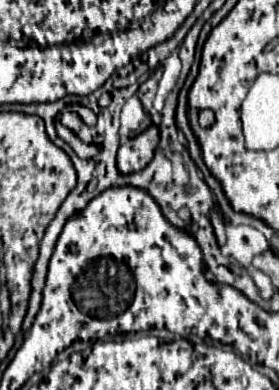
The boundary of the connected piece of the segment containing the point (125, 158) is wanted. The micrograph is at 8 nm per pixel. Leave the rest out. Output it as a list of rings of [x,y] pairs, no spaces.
[[[150,126],[140,136],[122,144],[120,150],[118,150],[118,170],[120,170],[120,174],[134,174],[134,172],[144,170],[154,156],[156,144],[158,144],[156,126]]]

